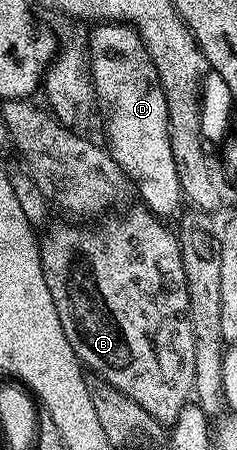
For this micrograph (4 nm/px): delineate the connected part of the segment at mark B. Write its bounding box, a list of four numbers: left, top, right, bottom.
[39,208,195,424]

